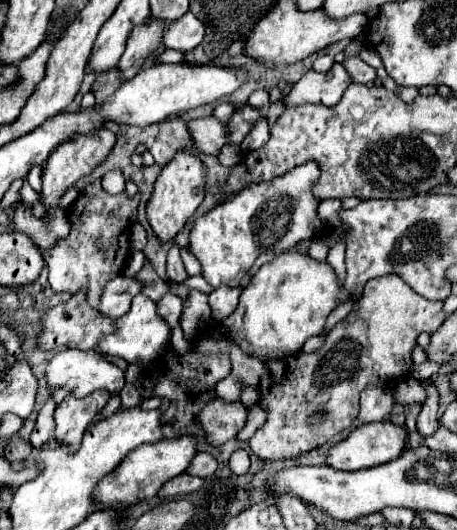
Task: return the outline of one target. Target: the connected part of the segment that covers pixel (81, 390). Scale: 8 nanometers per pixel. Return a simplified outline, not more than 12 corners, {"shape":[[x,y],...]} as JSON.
{"shape":[[66,348],[46,368],[60,404],[66,394],[118,394],[124,372],[98,348]]}

